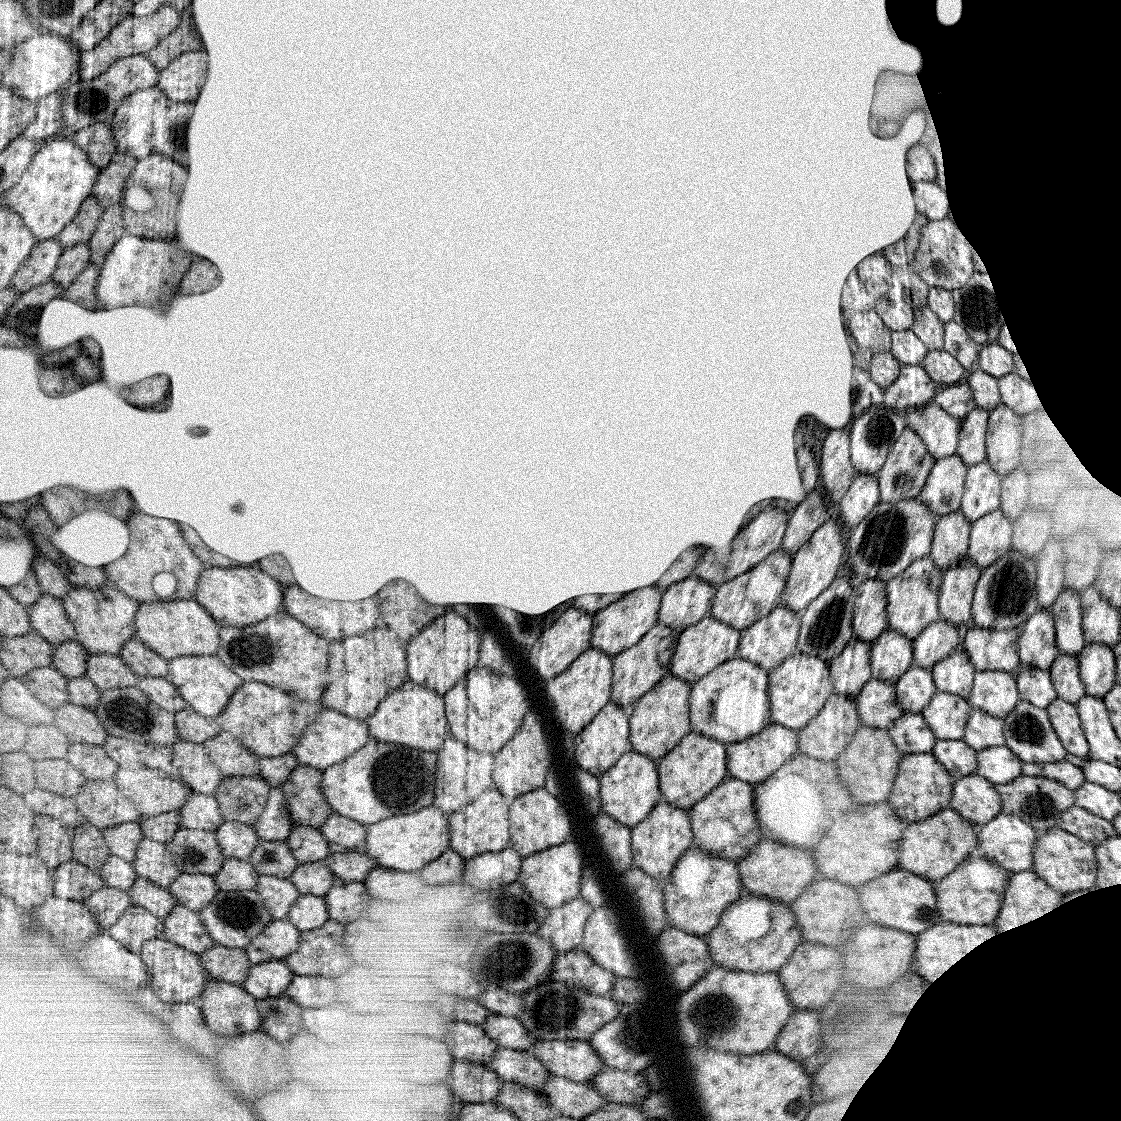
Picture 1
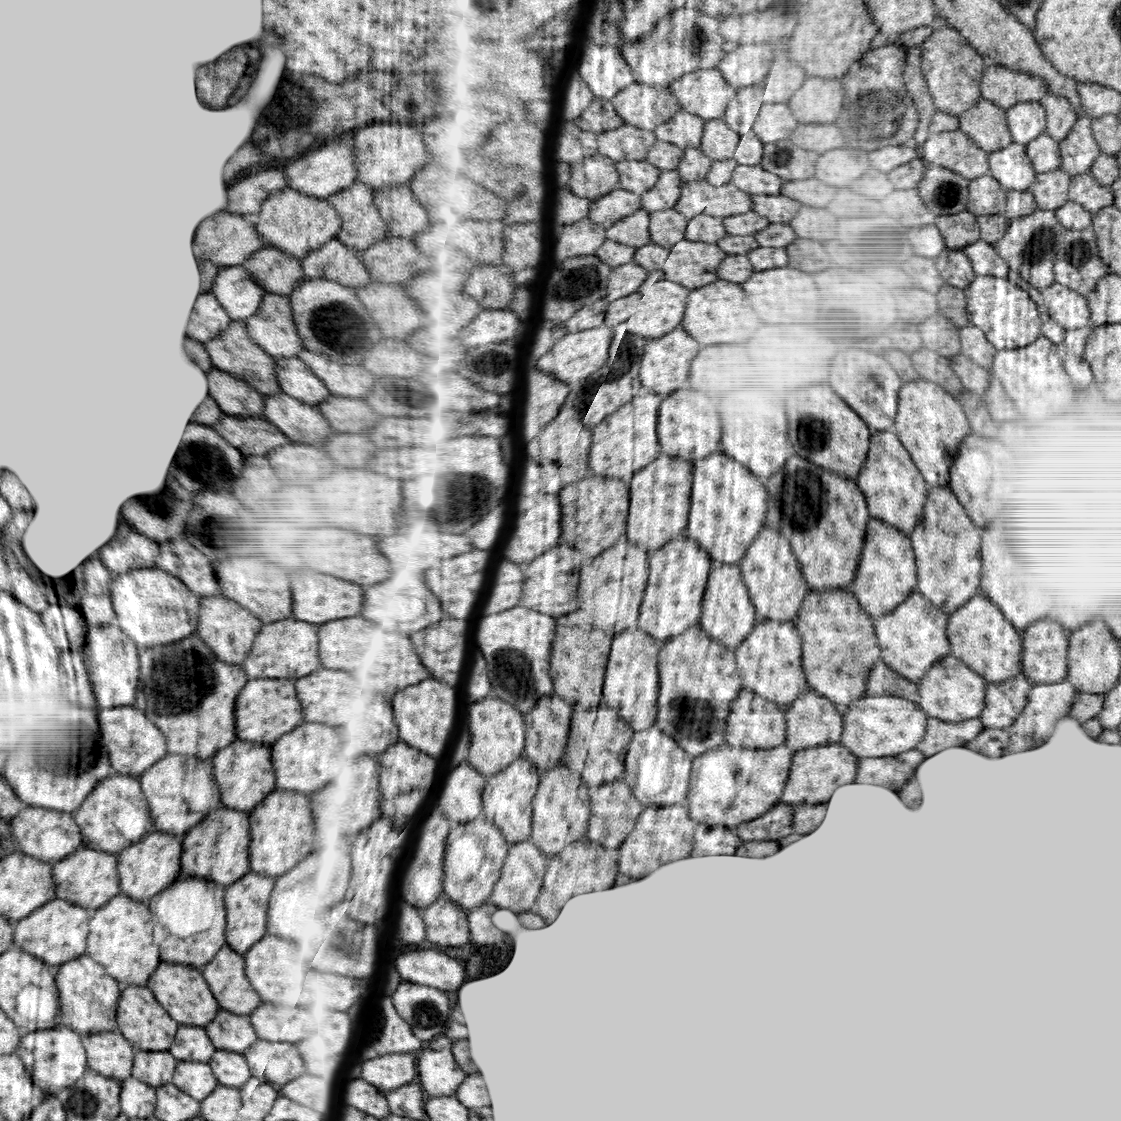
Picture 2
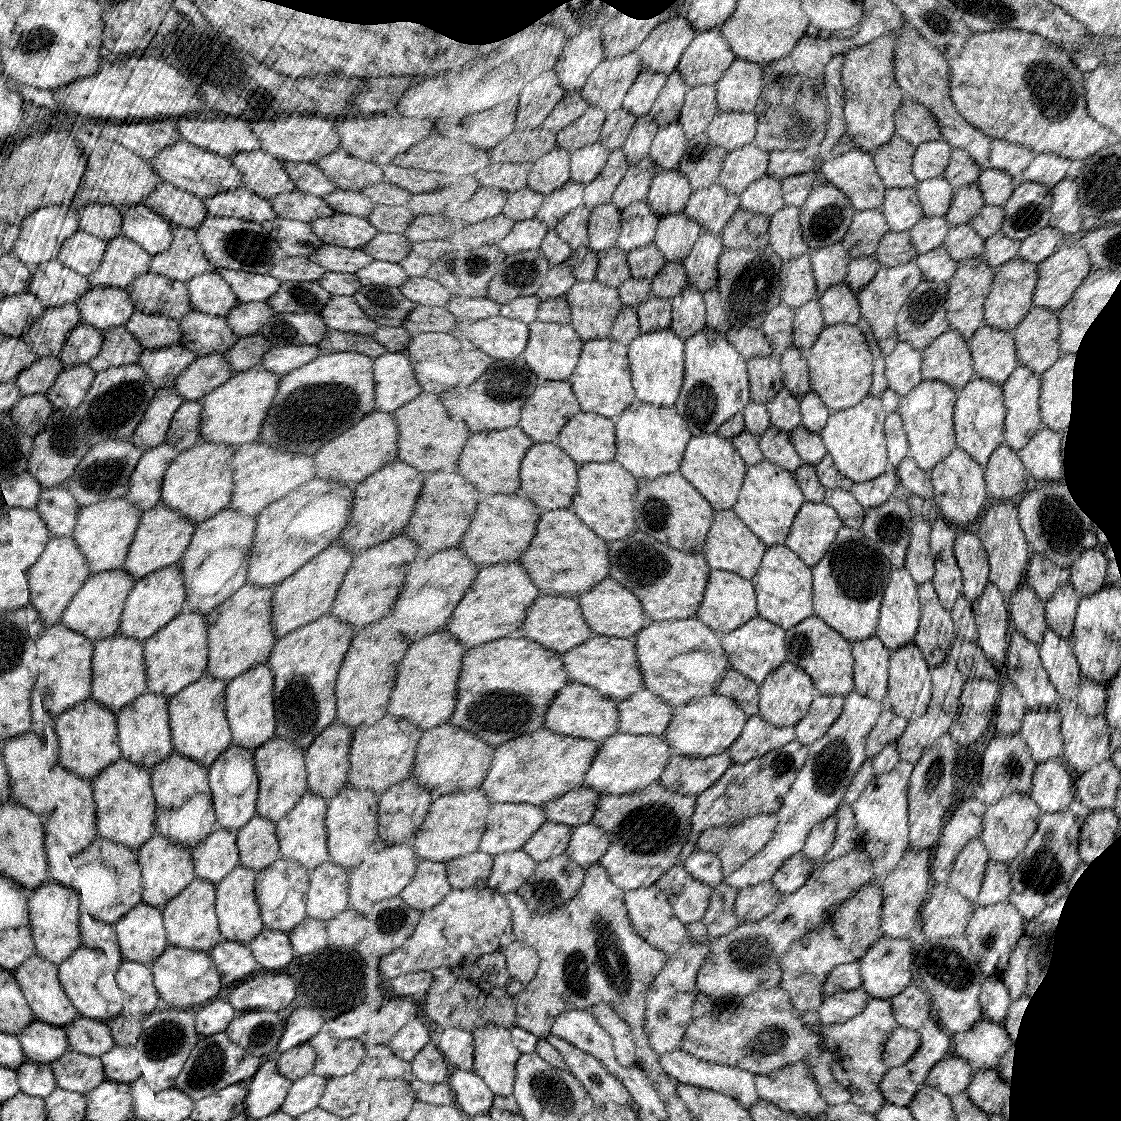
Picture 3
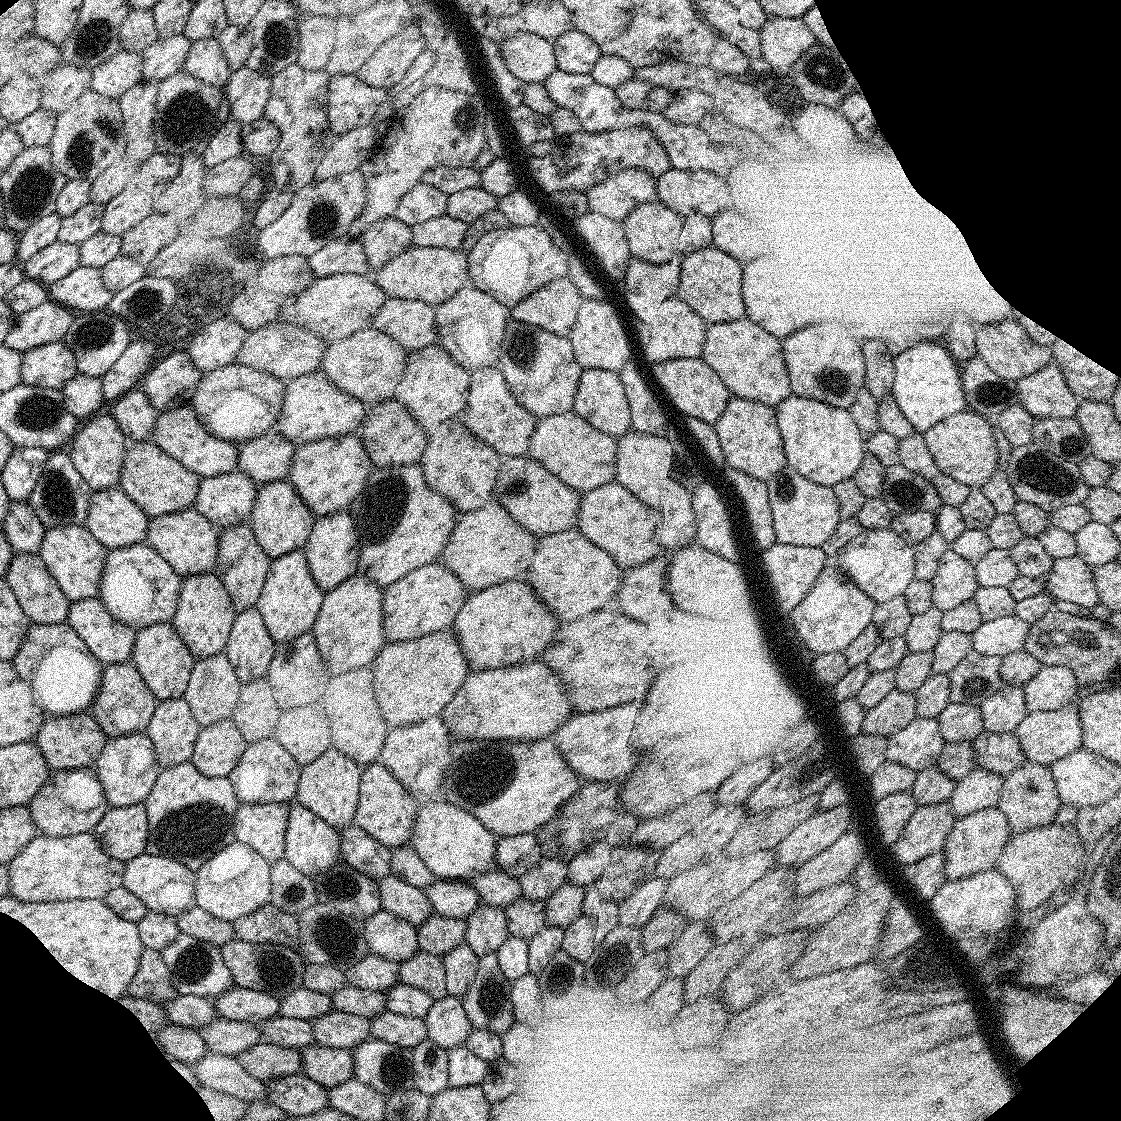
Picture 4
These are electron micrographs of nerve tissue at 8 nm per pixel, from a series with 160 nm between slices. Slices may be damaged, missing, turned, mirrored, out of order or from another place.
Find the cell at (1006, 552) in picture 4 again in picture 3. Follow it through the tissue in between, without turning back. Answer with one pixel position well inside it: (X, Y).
(786, 233)

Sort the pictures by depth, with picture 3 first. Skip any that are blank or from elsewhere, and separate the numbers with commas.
3, 2, 1, 4

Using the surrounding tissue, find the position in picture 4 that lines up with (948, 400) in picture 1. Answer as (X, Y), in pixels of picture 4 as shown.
(29, 295)

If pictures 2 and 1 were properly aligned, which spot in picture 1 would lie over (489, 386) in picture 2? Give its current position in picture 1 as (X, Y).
(269, 801)

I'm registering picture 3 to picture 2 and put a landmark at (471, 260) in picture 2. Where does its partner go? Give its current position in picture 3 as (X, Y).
(389, 227)

